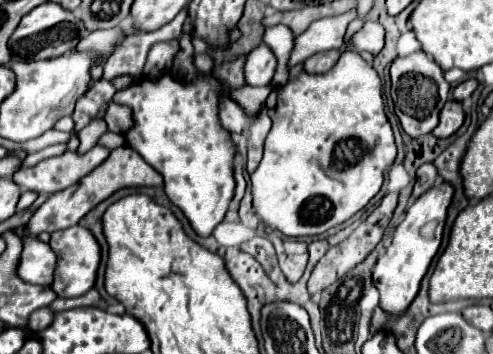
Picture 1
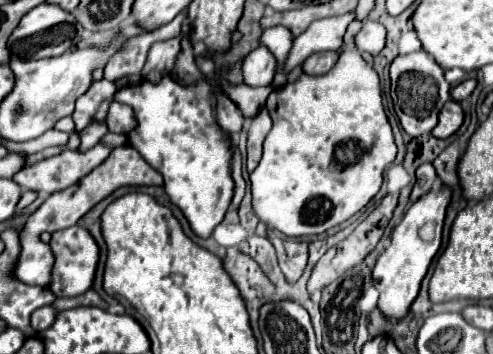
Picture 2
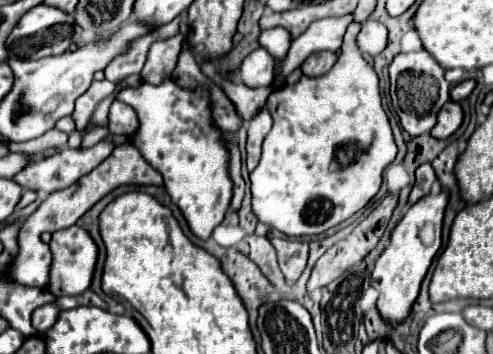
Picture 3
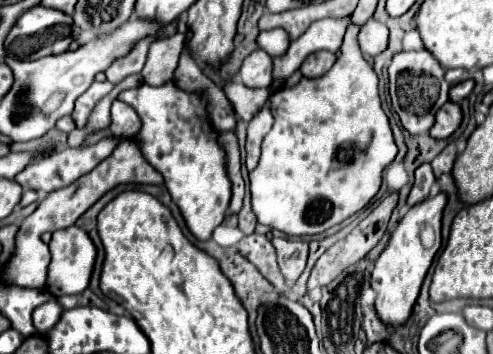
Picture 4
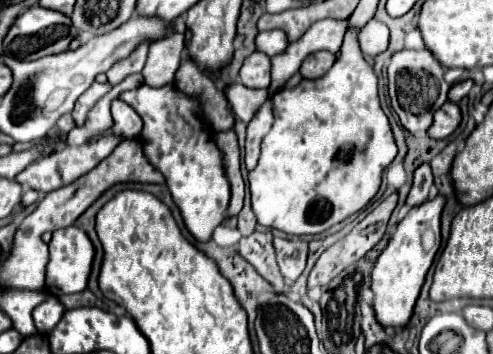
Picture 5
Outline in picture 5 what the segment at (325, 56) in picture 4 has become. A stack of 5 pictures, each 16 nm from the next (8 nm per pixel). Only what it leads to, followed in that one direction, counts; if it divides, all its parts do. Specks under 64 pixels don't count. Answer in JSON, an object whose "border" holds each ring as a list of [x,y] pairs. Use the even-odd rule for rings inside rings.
{"border":[[[314,52],[314,54],[310,54],[310,56],[302,62],[300,74],[302,74],[304,78],[308,78],[308,80],[320,78],[320,76],[324,76],[324,74],[330,70],[330,66],[334,64],[334,60],[336,60],[336,56],[334,56],[332,52]]]}

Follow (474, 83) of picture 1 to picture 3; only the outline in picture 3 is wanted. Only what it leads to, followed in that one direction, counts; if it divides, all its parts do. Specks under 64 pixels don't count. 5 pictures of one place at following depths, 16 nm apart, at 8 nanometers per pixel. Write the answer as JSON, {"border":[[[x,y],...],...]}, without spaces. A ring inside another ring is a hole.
{"border":[[[464,80],[464,82],[456,84],[456,86],[450,90],[450,96],[452,96],[452,100],[454,100],[454,102],[460,102],[460,100],[468,98],[468,96],[472,94],[474,86],[476,86],[476,80]]]}

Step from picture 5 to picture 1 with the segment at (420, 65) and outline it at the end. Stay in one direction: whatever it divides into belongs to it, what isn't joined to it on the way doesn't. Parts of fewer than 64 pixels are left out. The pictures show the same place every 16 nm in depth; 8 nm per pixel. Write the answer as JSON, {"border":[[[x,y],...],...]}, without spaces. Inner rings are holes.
{"border":[[[420,50],[406,58],[394,60],[390,66],[390,78],[392,78],[394,108],[396,108],[396,114],[400,118],[404,132],[410,138],[420,138],[424,134],[430,134],[440,120],[440,110],[450,90],[450,84],[444,80],[438,64],[432,58],[424,56],[424,52]]]}

